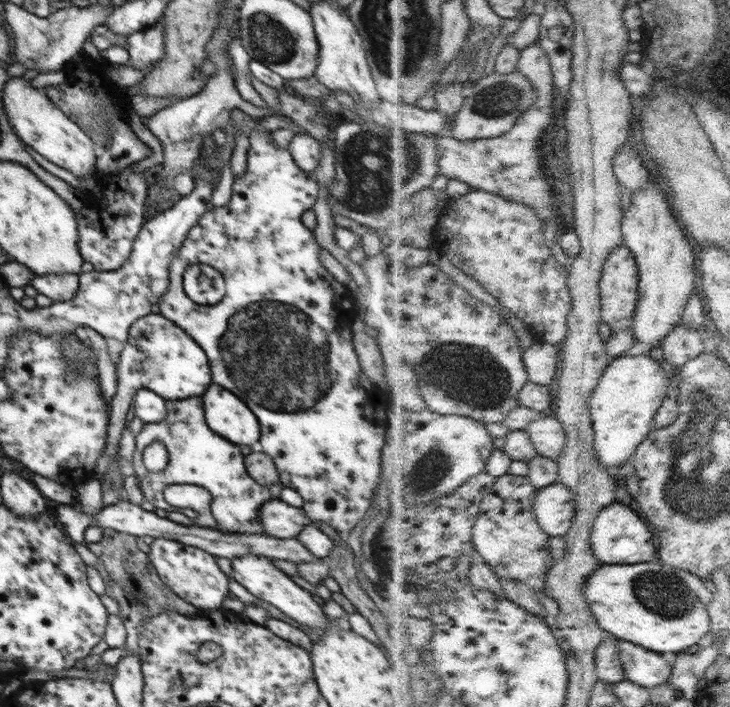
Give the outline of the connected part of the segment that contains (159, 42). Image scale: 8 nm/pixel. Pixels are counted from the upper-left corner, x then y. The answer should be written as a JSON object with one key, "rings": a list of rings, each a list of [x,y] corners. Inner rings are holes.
{"rings":[[[158,20],[144,31],[128,36],[130,66],[142,70],[144,66],[154,63],[165,56],[165,22]]]}

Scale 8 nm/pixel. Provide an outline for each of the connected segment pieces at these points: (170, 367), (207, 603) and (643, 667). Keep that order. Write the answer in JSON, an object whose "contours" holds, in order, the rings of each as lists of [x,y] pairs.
{"contours":[[[[150,313],[140,317],[129,327],[128,340],[115,365],[117,374],[117,391],[111,399],[108,425],[108,436],[102,456],[95,466],[94,479],[101,480],[107,471],[113,454],[118,451],[126,421],[124,410],[133,402],[133,396],[141,388],[147,388],[168,400],[182,400],[190,396],[202,396],[204,390],[212,384],[210,364],[206,360],[204,350],[194,342],[194,339],[177,327],[171,320],[164,318],[160,313]]],[[[168,537],[155,538],[150,548],[147,555],[152,560],[154,570],[178,598],[192,604],[197,610],[219,610],[222,607],[222,602],[229,594],[231,578],[220,570],[213,554]]],[[[618,639],[627,678],[648,687],[659,687],[672,678],[674,665],[664,655],[628,640]]]]}

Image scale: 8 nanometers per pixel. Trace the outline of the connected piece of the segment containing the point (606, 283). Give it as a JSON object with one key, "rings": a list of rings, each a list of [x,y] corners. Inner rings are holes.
{"rings":[[[628,245],[619,248],[606,263],[601,292],[603,295],[603,322],[612,328],[607,349],[612,358],[623,357],[636,346],[635,314],[640,300],[641,268],[634,252]]]}

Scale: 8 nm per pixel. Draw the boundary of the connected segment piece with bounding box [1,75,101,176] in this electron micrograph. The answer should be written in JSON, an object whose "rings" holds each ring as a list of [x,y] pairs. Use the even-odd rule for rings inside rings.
{"rings":[[[31,75],[14,77],[8,79],[4,85],[1,101],[10,126],[14,128],[18,138],[46,160],[75,176],[91,176],[97,169],[96,158],[100,155],[100,150],[76,123],[70,121],[62,110],[52,104],[44,90],[30,85],[30,77]]]}

